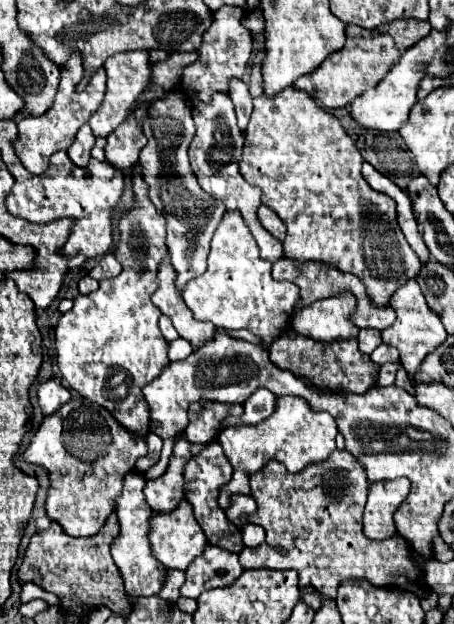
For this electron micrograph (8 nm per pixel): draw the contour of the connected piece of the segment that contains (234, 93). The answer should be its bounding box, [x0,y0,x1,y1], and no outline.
[228,78,252,130]

